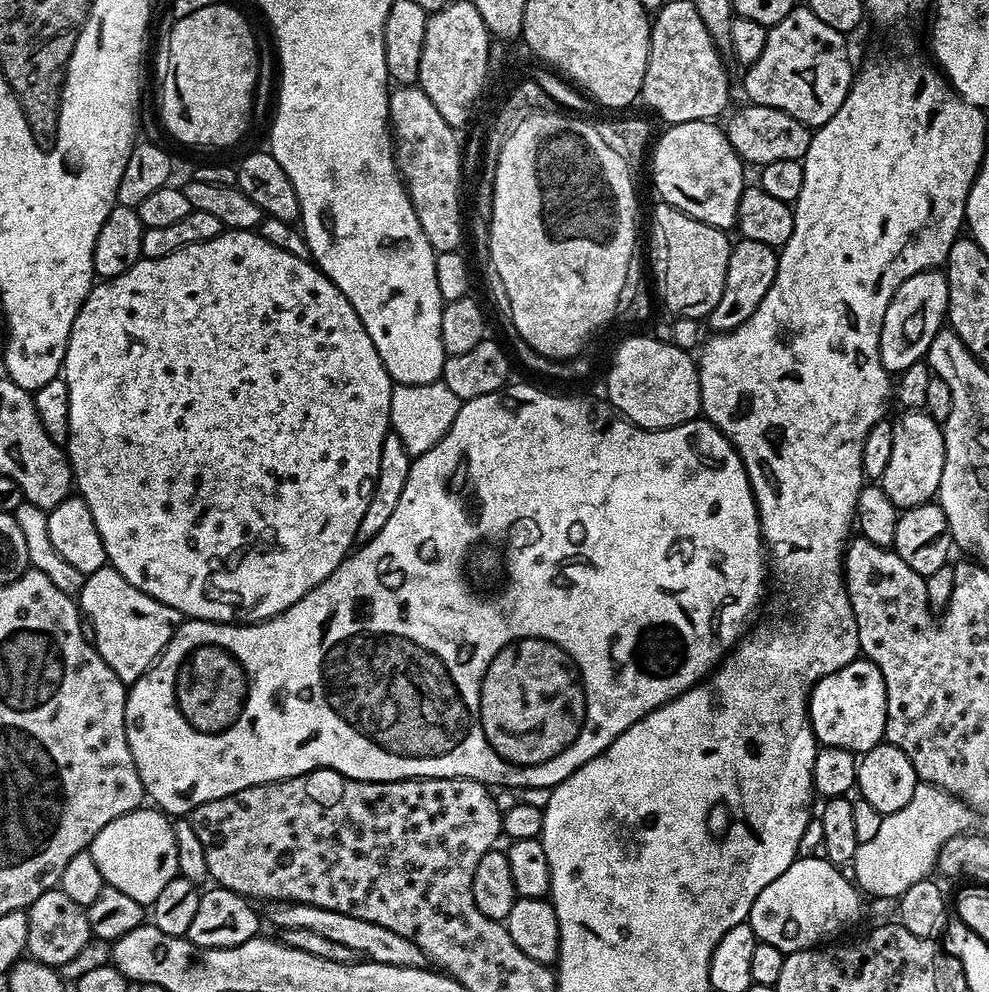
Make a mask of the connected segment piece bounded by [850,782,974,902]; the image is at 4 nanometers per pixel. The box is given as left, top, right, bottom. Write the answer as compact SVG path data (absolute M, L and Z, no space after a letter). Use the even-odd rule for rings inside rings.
M917 783L910 802L906 802L902 810L885 816L882 826L878 826L877 836L858 846L850 865L856 887L861 893L869 892L872 896L895 901L914 883L933 875L942 846L946 846L950 838L965 835L971 829L968 827L972 819L972 809L955 796L933 784Z

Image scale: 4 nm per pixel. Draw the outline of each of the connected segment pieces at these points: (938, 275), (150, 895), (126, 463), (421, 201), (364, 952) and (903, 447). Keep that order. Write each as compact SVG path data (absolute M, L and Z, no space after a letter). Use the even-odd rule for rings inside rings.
M940 270L914 274L914 278L906 278L906 282L894 290L894 298L890 298L890 306L886 306L886 318L882 318L880 335L880 361L888 373L905 372L914 362L927 357L930 342L934 342L945 323L947 306L948 278Z
M141 806L122 814L122 818L114 818L114 822L106 822L106 826L102 826L102 830L98 830L92 839L90 851L94 862L98 862L98 870L102 870L105 884L114 886L114 890L122 890L122 894L145 906L150 906L178 875L178 846L175 845L173 821L155 806Z
M225 230L218 238L210 238L210 242L198 242L194 246L174 250L166 254L166 258L141 258L134 266L130 266L130 270L101 279L93 287L86 302L82 302L74 318L74 326L70 330L62 375L66 382L66 390L70 390L70 430L66 455L72 466L75 491L84 499L86 506L90 506L94 526L98 526L102 546L108 555L107 563L114 570L118 570L118 574L122 574L122 578L126 578L130 586L138 586L138 590L150 594L150 598L158 598L158 602L178 610L181 617L213 620L216 624L259 624L261 620L269 620L282 610L294 606L298 598L302 598L314 586L322 583L344 561L344 557L353 551L357 543L356 535L360 532L360 523L363 522L368 508L373 507L372 491L378 478L378 458L382 454L382 442L390 430L388 419L394 381L388 376L386 366L382 366L382 358L378 358L378 350L374 342L370 342L370 334L366 334L354 306L315 264L294 254L286 254L286 250L278 250L278 246L270 246L270 242L266 242L266 238L262 238L256 230Z
M396 86L388 94L388 118L396 169L404 178L408 187L408 197L414 206L414 214L418 214L418 222L422 226L422 234L426 234L426 242L437 253L454 252L461 247L464 240L464 224L460 221L460 140L457 129L450 127L446 118L438 114L438 109L430 98L418 86Z
M289 900L267 901L262 910L263 917L270 923L278 926L277 929L308 929L319 934L322 938L332 939L354 950L357 955L366 957L371 962L404 966L423 967L427 957L420 947L410 942L404 935L395 934L386 927L377 923L366 922L350 914L341 914L338 911L326 910L325 907L310 906L308 903L291 903Z
M904 410L899 414L901 416L895 417L892 426L894 446L890 463L878 483L886 490L886 494L890 494L890 502L894 502L898 510L903 510L929 503L937 495L946 450L941 421L935 420L924 410Z

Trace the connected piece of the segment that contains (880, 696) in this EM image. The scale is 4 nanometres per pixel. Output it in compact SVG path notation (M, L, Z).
M866 658L850 662L850 666L836 666L832 672L825 672L808 696L808 717L816 735L817 745L826 748L845 748L857 754L869 752L873 746L884 740L886 726L886 682L882 682L882 670Z

